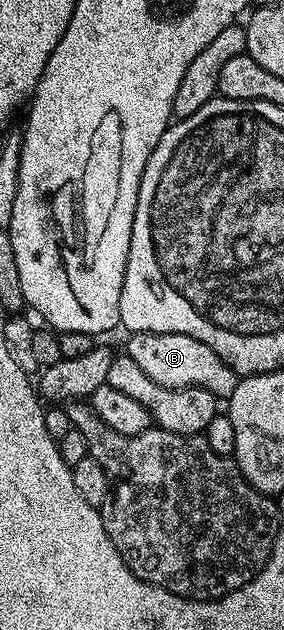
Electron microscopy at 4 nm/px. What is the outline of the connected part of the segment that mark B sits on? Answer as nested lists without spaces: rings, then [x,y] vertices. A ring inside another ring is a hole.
[[[133,332],[128,335],[129,343],[123,346],[124,353],[131,356],[135,364],[151,380],[155,380],[157,386],[167,388],[187,388],[188,386],[198,386],[207,388],[214,399],[228,400],[235,392],[239,376],[228,366],[203,340],[195,340],[191,336],[182,334],[143,334]]]

